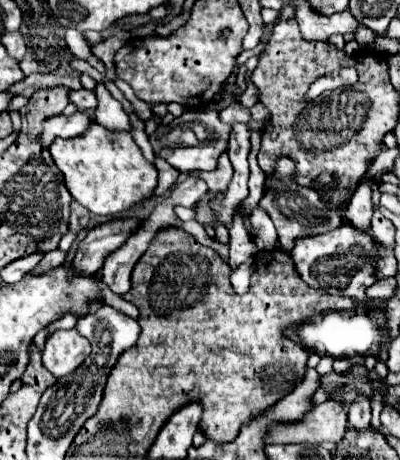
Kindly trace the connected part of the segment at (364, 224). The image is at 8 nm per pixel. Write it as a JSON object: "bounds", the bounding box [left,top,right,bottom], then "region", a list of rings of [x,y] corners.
{"bounds":[345,182,373,232],"region":[[[363,182],[345,208],[345,218],[357,232],[365,232],[371,228],[373,202],[371,202],[371,186],[369,184],[371,182]]]}

